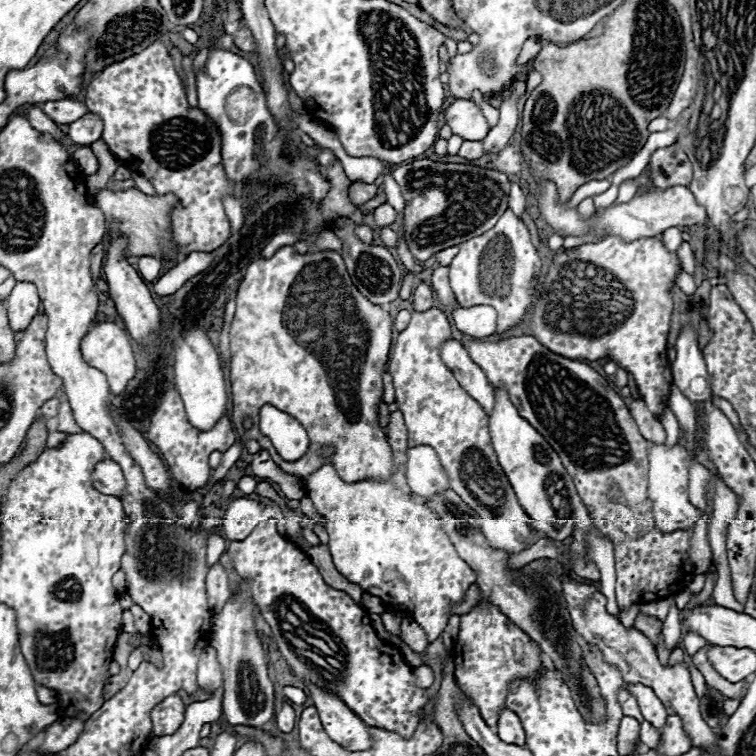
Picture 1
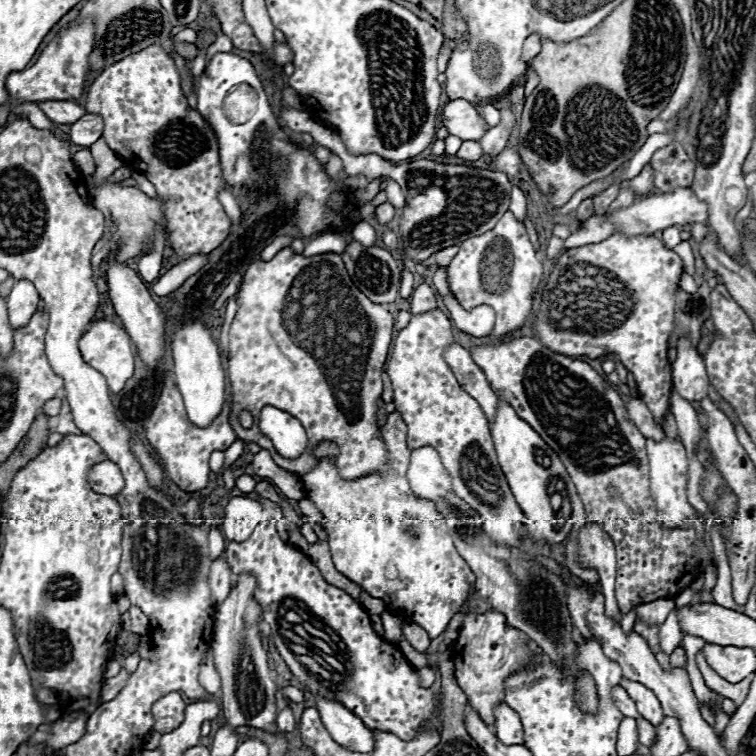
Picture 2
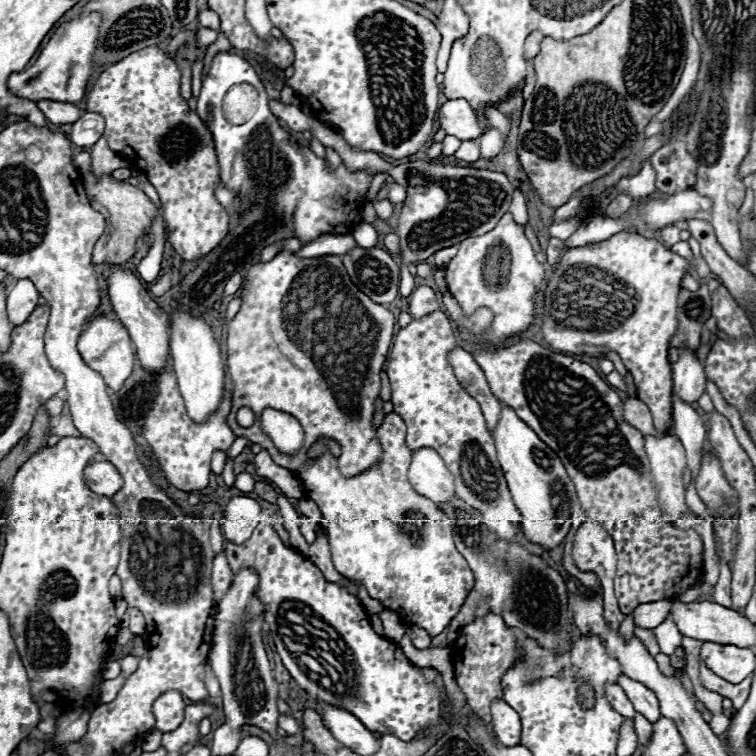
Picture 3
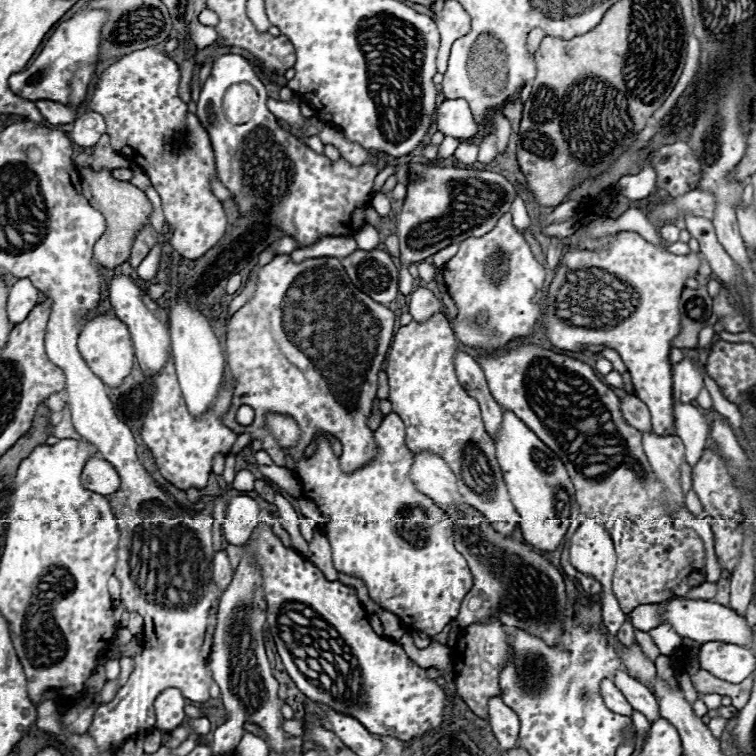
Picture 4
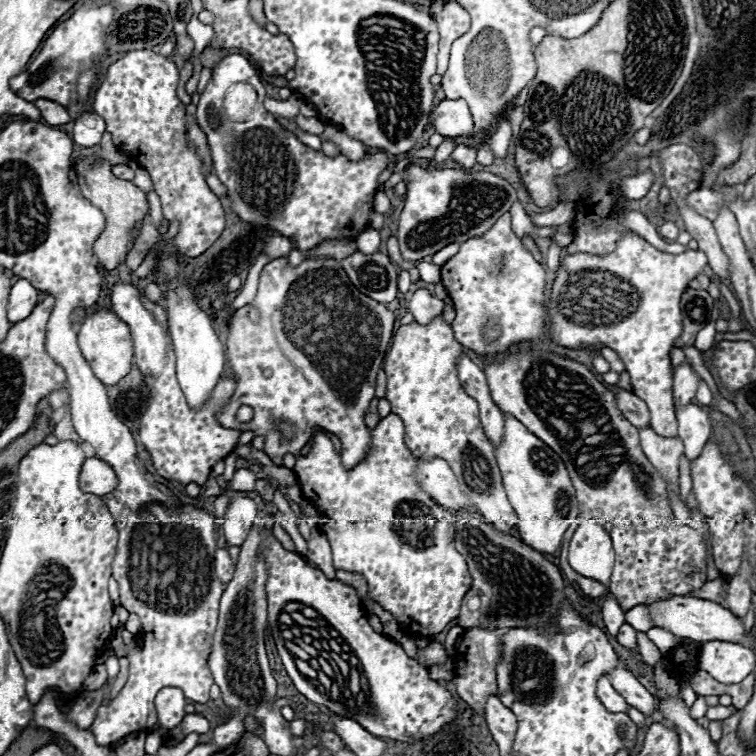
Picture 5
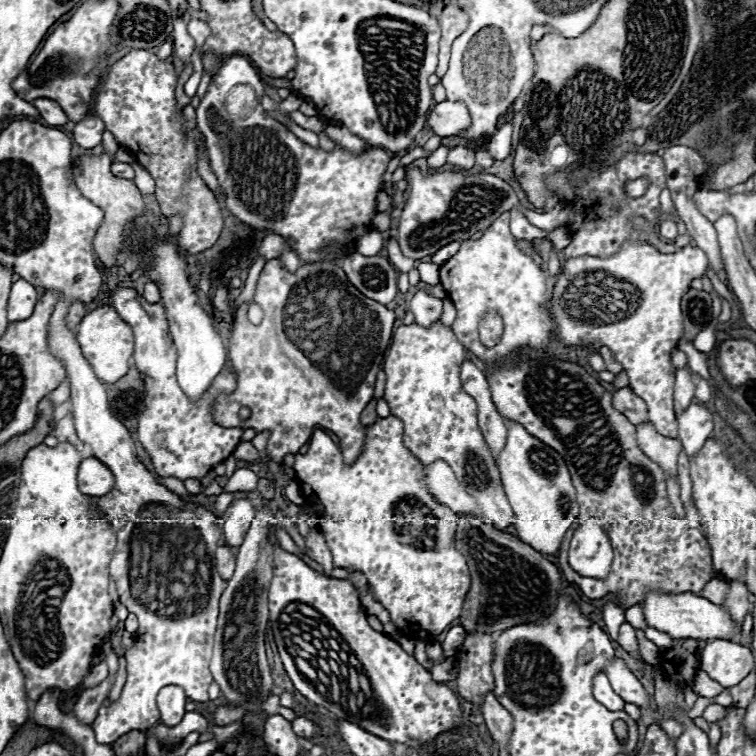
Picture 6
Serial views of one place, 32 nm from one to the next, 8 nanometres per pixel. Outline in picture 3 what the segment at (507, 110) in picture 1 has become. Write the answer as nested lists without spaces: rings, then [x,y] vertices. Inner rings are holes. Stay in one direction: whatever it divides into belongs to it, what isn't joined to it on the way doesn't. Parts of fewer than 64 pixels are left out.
[[[490,128],[478,138],[478,144],[480,144],[480,152],[482,152],[480,156],[482,158],[494,158],[504,148],[504,136],[498,128]]]

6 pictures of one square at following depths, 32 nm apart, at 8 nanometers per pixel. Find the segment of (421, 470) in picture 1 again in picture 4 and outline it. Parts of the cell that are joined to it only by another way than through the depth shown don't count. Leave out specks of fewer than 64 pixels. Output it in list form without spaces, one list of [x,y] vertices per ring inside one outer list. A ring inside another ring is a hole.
[[[418,452],[414,456],[414,464],[410,470],[410,478],[416,488],[432,498],[436,504],[454,504],[464,502],[456,490],[456,476],[448,470],[448,464],[432,452]]]

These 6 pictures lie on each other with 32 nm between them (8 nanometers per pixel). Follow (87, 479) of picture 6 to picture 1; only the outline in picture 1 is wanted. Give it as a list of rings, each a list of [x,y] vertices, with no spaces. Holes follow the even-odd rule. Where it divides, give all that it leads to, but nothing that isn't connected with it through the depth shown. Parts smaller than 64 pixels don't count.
[[[112,460],[100,462],[100,466],[96,466],[96,470],[92,474],[92,486],[102,494],[124,496],[126,478],[122,474],[122,468]]]

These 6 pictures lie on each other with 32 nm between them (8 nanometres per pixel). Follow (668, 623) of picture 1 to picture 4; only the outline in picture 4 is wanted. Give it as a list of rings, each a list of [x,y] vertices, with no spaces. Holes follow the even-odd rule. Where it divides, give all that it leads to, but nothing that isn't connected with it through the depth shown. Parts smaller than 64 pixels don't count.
[[[660,624],[654,630],[650,630],[650,634],[652,634],[654,642],[658,644],[660,652],[666,656],[672,656],[674,650],[682,644],[682,638],[674,632],[674,628],[670,624]]]

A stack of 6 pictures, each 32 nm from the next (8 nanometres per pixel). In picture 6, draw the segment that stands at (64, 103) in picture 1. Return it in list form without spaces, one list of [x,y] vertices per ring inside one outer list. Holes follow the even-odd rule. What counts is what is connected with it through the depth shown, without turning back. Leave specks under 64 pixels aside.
[[[38,98],[38,100],[34,100],[32,104],[40,110],[40,116],[46,120],[46,124],[50,124],[50,126],[62,126],[62,124],[68,122],[66,112],[64,112],[54,100]]]

